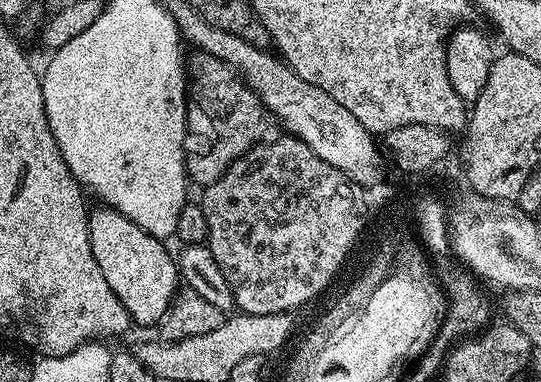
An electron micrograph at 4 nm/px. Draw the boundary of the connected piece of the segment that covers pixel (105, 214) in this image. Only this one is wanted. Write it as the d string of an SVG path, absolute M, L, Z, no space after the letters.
M110 207L89 209L89 238L95 261L111 291L123 303L130 318L141 325L156 326L178 296L179 272L174 254L165 250L166 242L143 231L127 215Z

